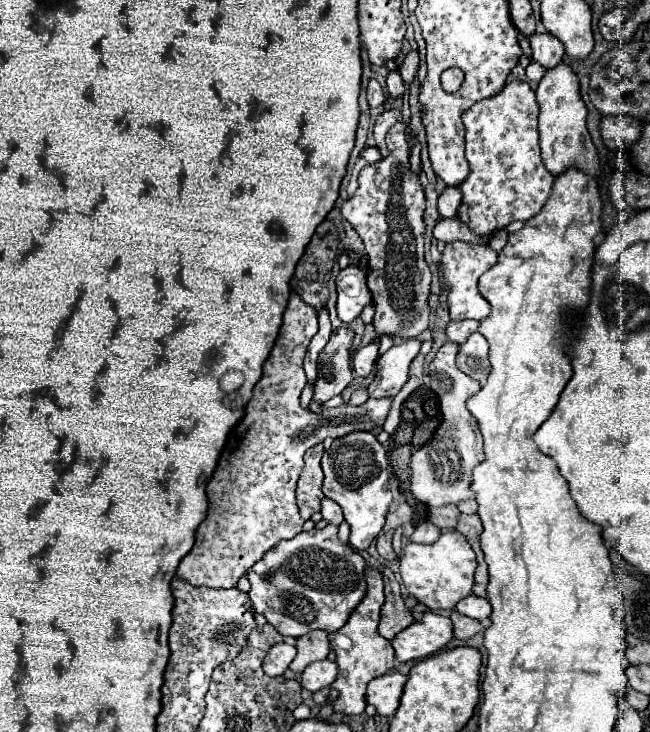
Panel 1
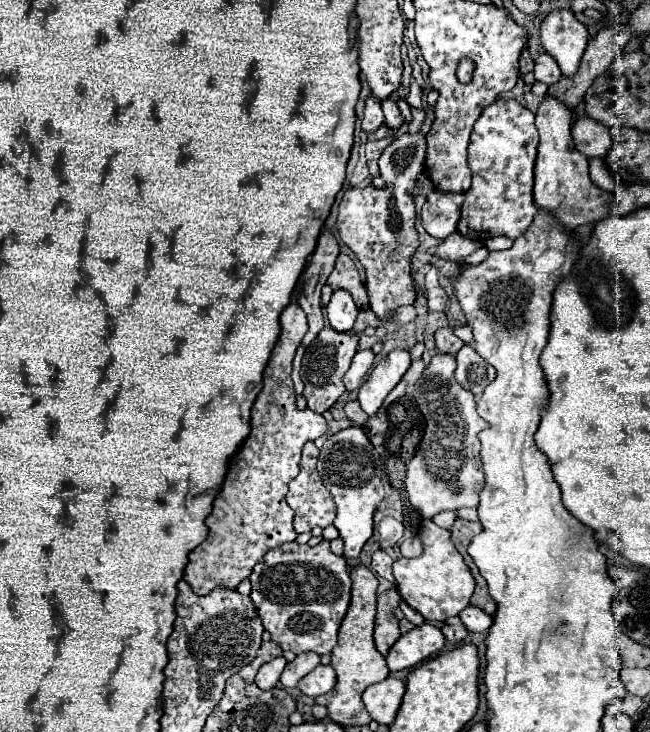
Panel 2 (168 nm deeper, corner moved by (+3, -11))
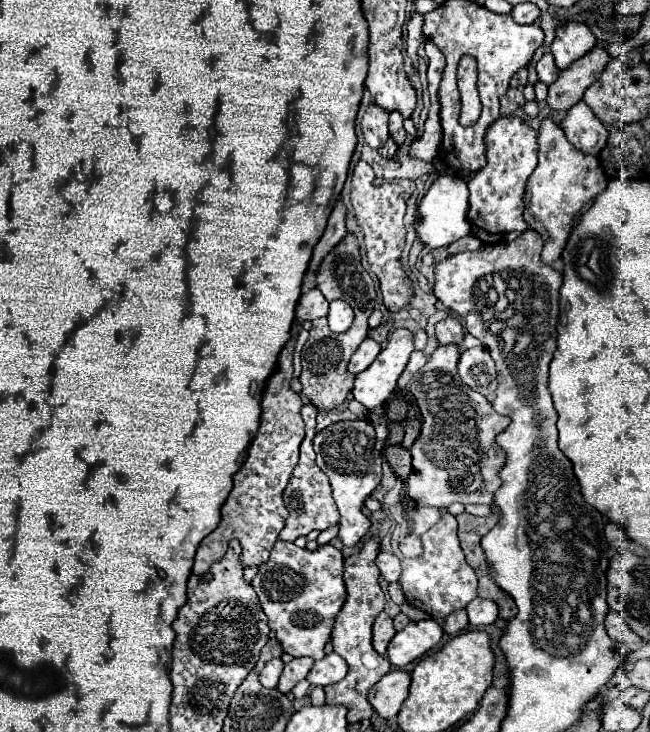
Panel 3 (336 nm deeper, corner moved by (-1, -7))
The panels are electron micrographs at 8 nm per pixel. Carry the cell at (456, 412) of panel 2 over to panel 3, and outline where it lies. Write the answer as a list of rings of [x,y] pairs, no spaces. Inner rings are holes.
[[[439,346],[427,364],[413,376],[411,380],[411,394],[417,400],[417,406],[423,414],[421,434],[413,442],[411,456],[413,456],[413,470],[407,478],[409,496],[421,506],[433,508],[447,508],[453,502],[461,504],[491,504],[495,490],[501,486],[499,472],[505,466],[505,450],[495,442],[497,434],[501,434],[511,420],[501,416],[493,410],[489,400],[477,392],[473,392],[463,380],[457,376],[457,360],[461,356],[459,346]]]

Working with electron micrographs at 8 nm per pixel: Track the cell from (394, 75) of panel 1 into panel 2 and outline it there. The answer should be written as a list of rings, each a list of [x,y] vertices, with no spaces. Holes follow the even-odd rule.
[[[391,98],[381,100],[381,108],[383,108],[383,114],[385,114],[385,124],[389,128],[395,130],[395,128],[399,128],[405,122],[401,112],[399,112],[399,108],[397,108],[397,104],[395,104],[395,100],[391,100]]]

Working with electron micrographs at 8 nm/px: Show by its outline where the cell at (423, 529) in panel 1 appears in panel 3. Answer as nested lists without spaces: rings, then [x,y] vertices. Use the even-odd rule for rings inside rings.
[[[407,534],[407,538],[401,540],[399,550],[401,550],[401,554],[403,554],[405,558],[417,558],[417,556],[421,556],[421,552],[423,552],[421,538],[415,536],[415,534]]]

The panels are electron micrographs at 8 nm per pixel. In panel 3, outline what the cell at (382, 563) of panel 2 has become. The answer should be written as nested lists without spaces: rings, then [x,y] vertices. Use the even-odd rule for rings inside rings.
[[[379,552],[379,556],[377,556],[377,568],[379,568],[381,576],[387,582],[397,582],[399,576],[401,576],[401,564],[399,564],[399,558],[395,554]]]

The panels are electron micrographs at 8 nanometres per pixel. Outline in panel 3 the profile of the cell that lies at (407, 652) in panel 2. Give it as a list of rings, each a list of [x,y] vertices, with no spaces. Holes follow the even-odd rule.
[[[427,618],[419,622],[409,622],[403,630],[399,630],[387,646],[387,658],[393,668],[403,668],[405,664],[421,658],[429,652],[443,636],[441,626]]]

